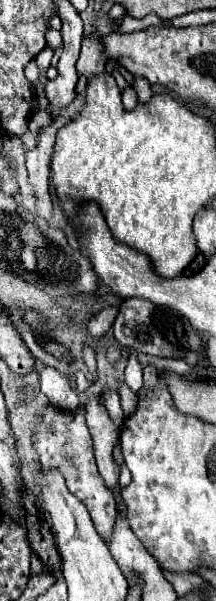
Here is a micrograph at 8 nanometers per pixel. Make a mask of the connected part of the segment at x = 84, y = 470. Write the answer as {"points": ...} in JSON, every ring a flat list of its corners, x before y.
{"points":[[48,406,42,416,42,422,36,426,34,444,36,444,36,452,38,452,38,460,42,468,44,470,56,468,64,474,68,490,86,504,98,534,104,540,108,540,112,534,114,518,116,518,116,500,114,500,114,494,106,488,102,476,98,474,94,448,92,448,92,436,84,418,84,408,74,410,74,412,64,412,54,406]]}

